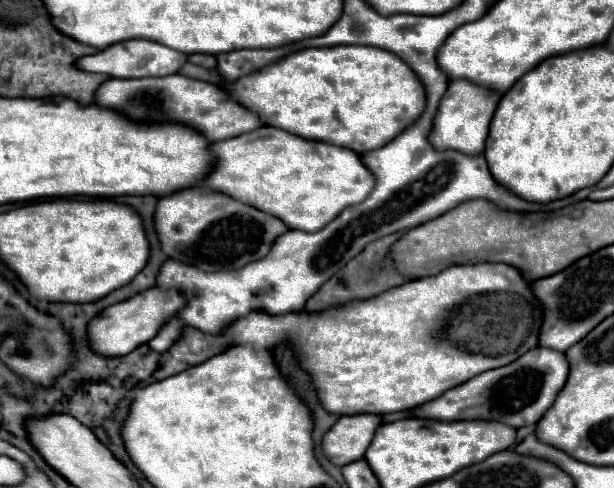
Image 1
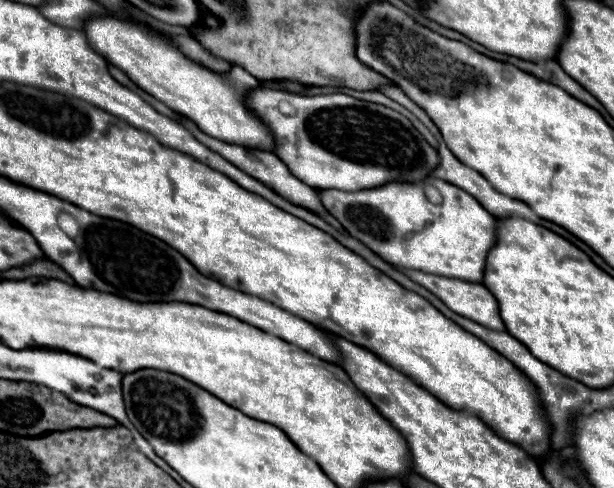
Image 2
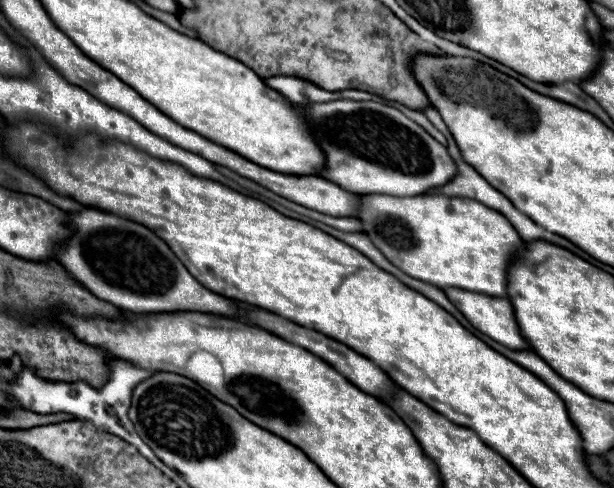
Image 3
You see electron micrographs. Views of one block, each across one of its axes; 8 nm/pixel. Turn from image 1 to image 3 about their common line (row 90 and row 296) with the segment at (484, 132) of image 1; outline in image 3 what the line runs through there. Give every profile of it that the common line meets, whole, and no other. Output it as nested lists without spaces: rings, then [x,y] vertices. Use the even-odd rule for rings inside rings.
[[[442,288],[448,300],[476,326],[480,332],[488,334],[492,340],[512,348],[528,350],[530,346],[518,332],[512,306],[506,298],[480,296],[476,292],[460,292],[458,288]]]

